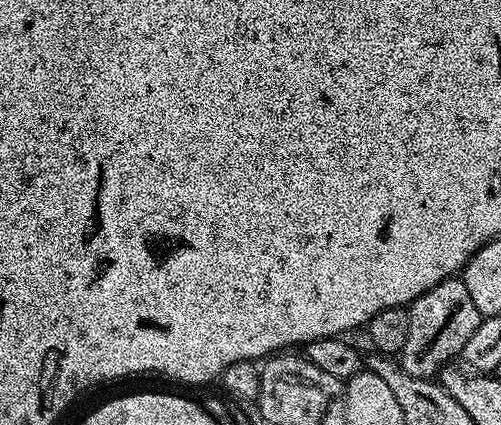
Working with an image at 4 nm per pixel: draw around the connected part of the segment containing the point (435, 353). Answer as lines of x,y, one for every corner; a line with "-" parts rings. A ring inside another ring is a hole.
453,277
434,285
408,304
408,332
406,345
400,351
398,362
410,377
427,379
435,376
445,365
451,364
459,356
461,349
470,341
474,329
478,329
481,313
478,305
470,301
463,278

